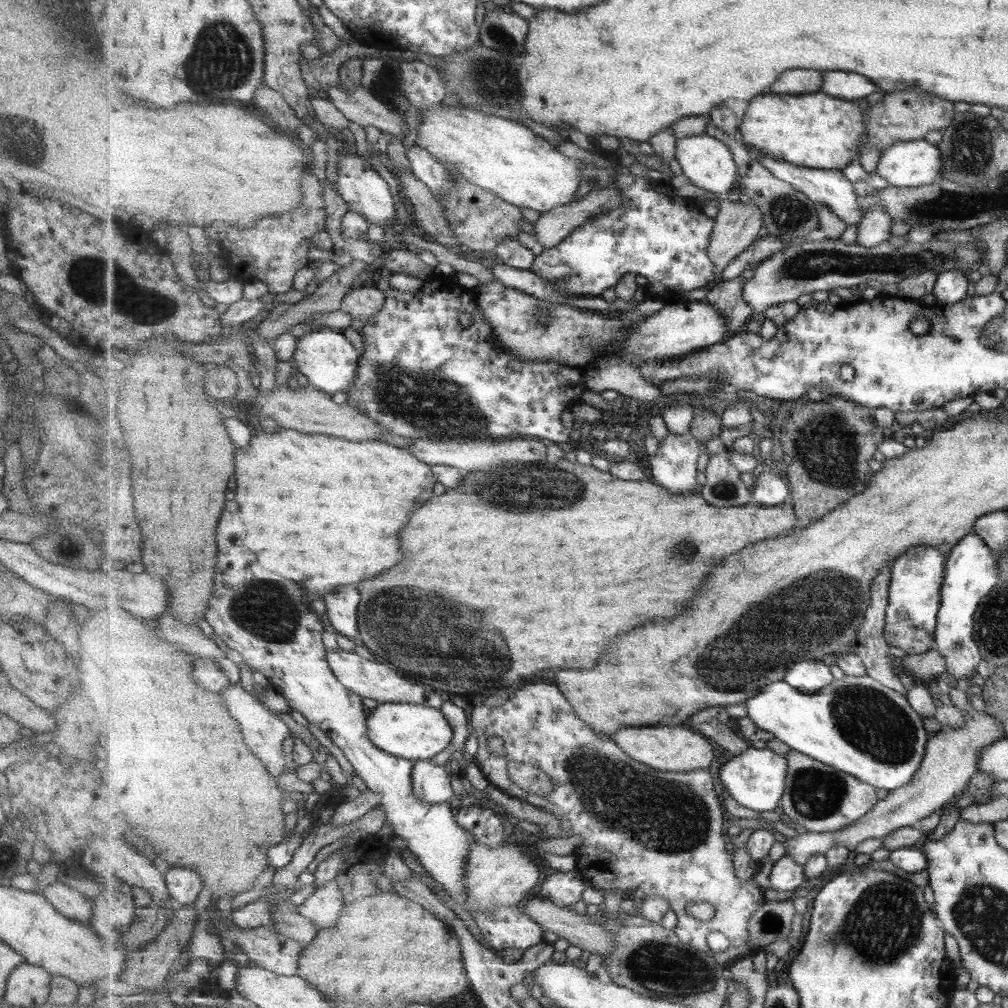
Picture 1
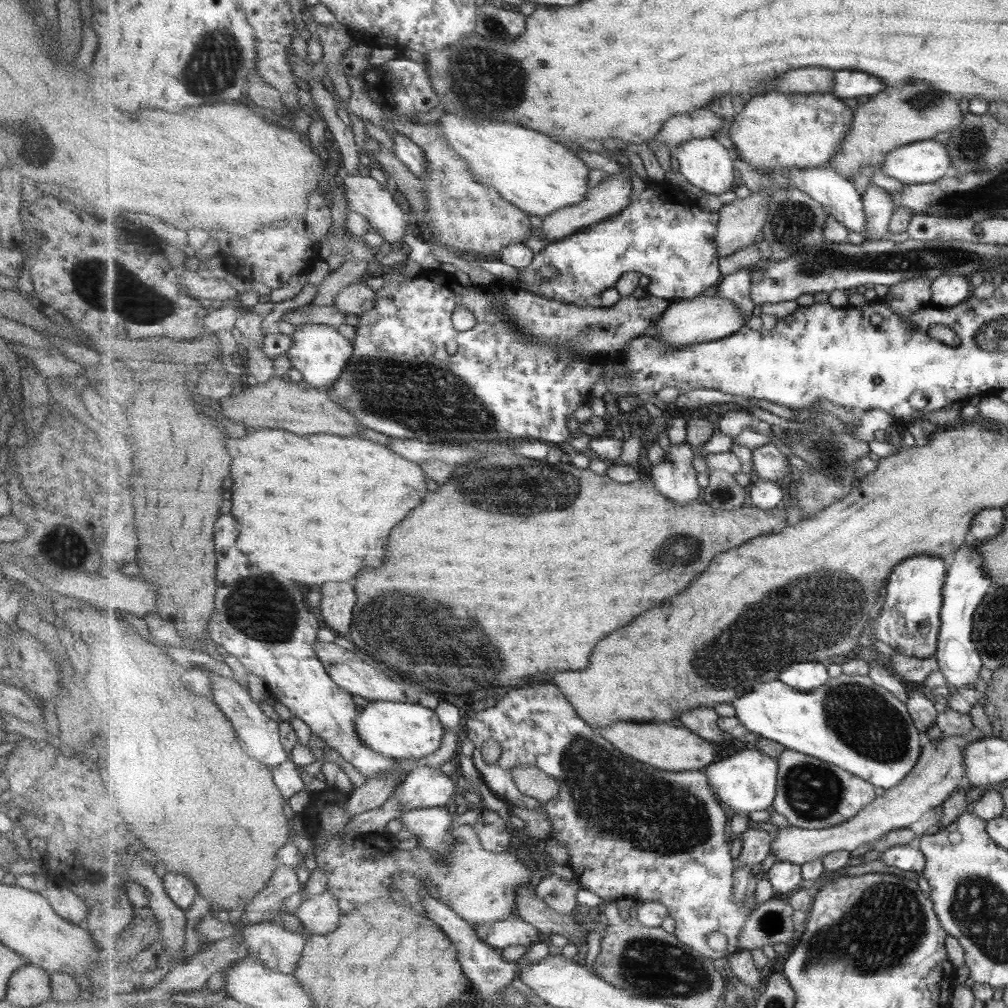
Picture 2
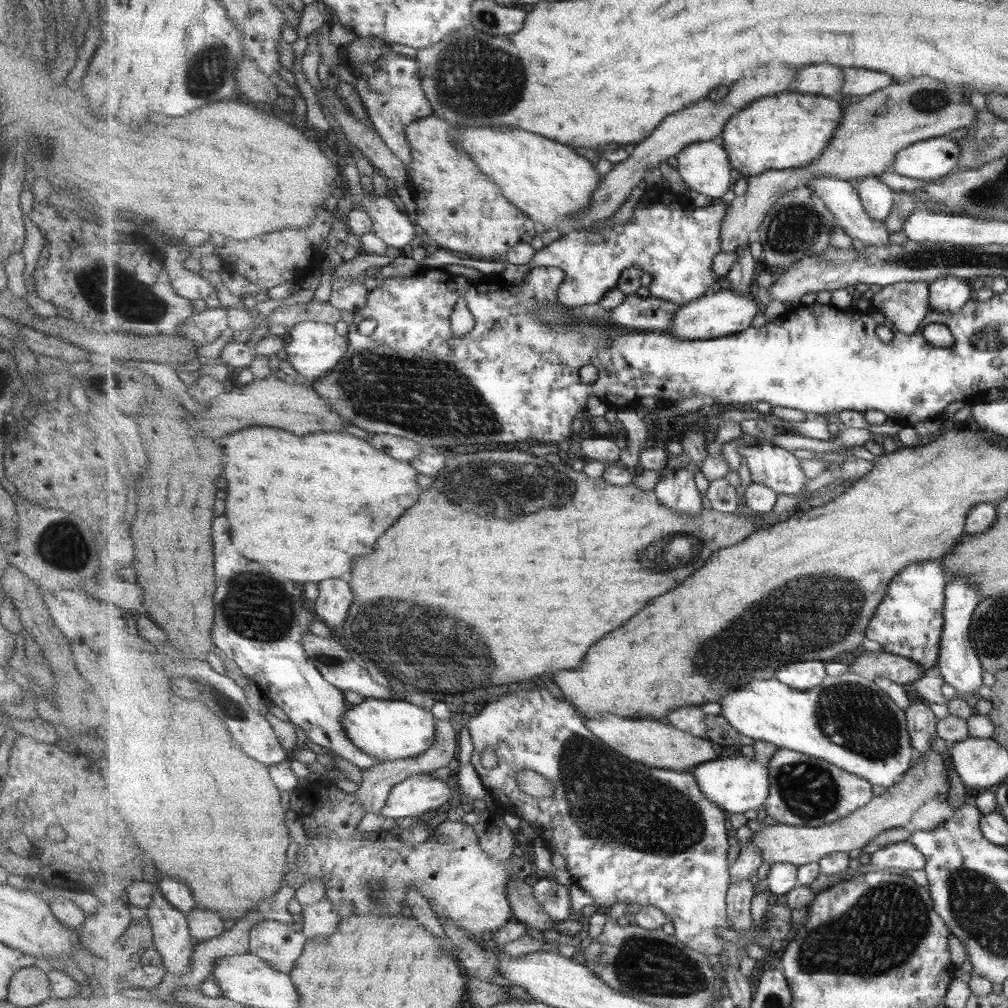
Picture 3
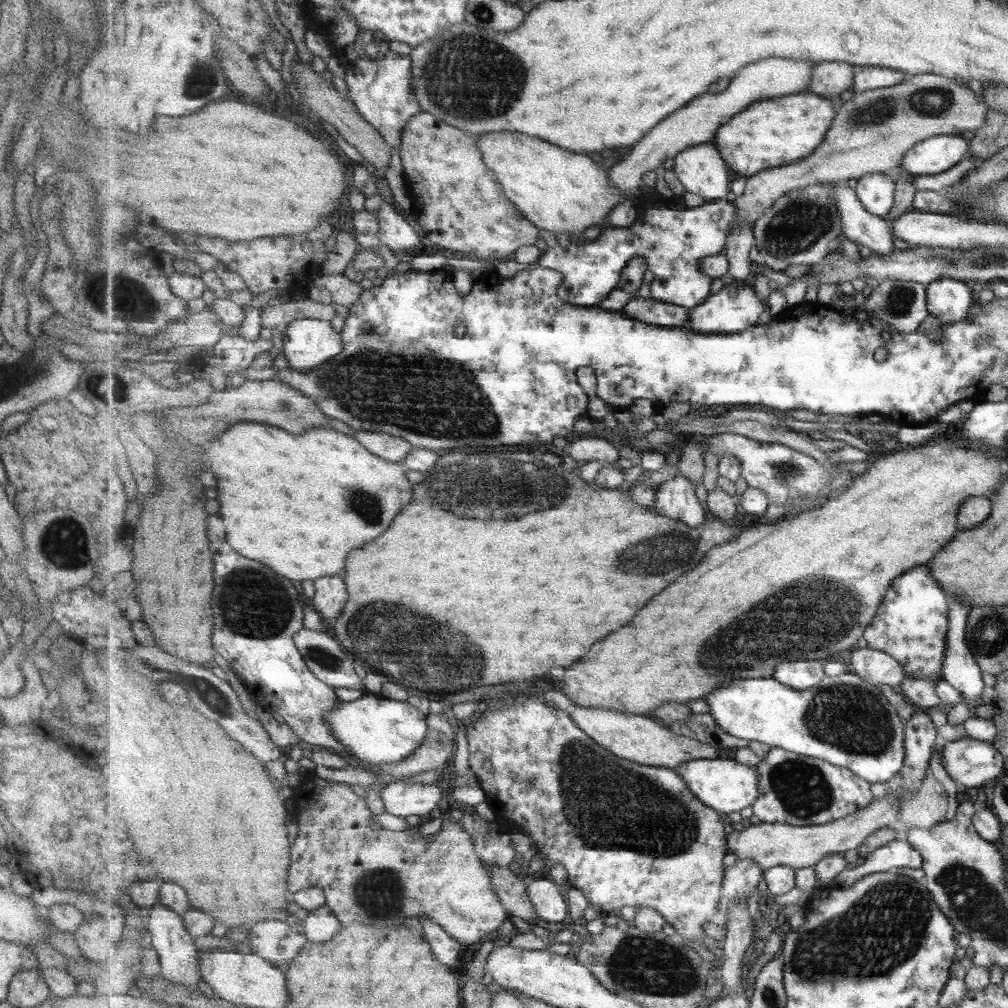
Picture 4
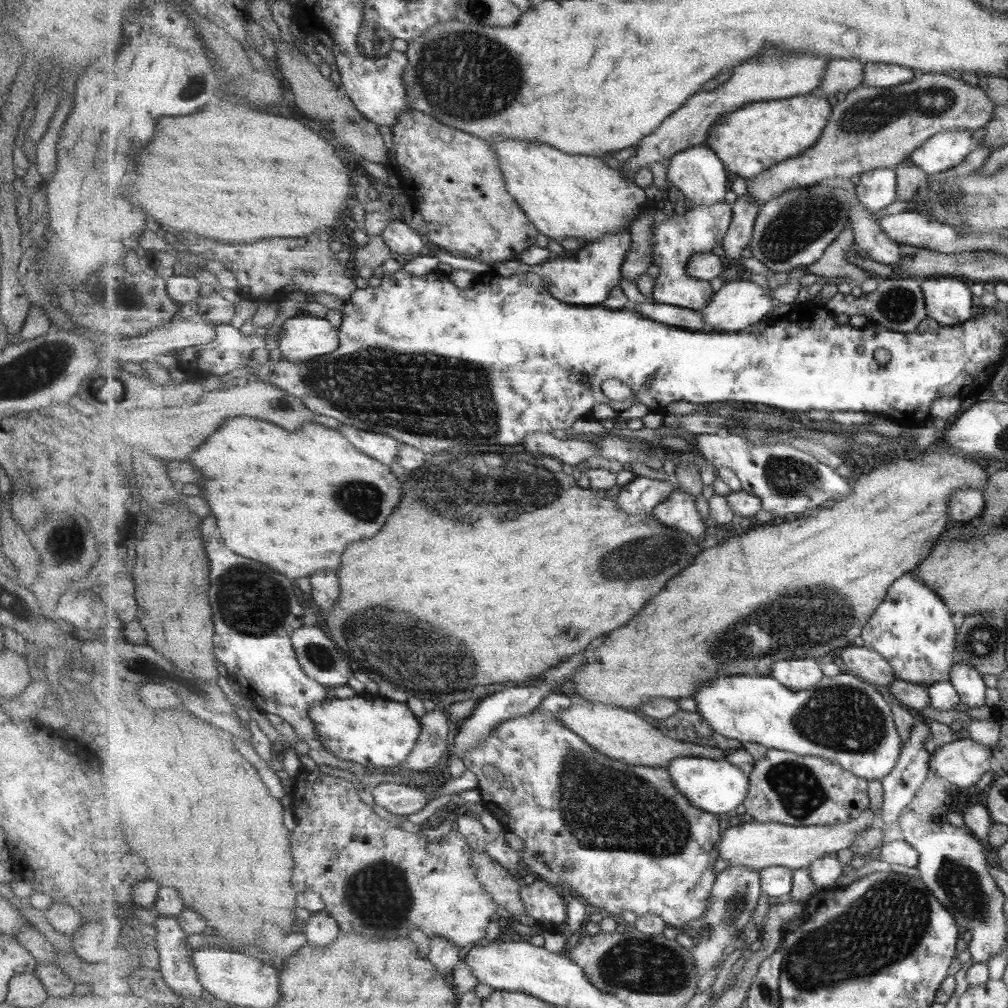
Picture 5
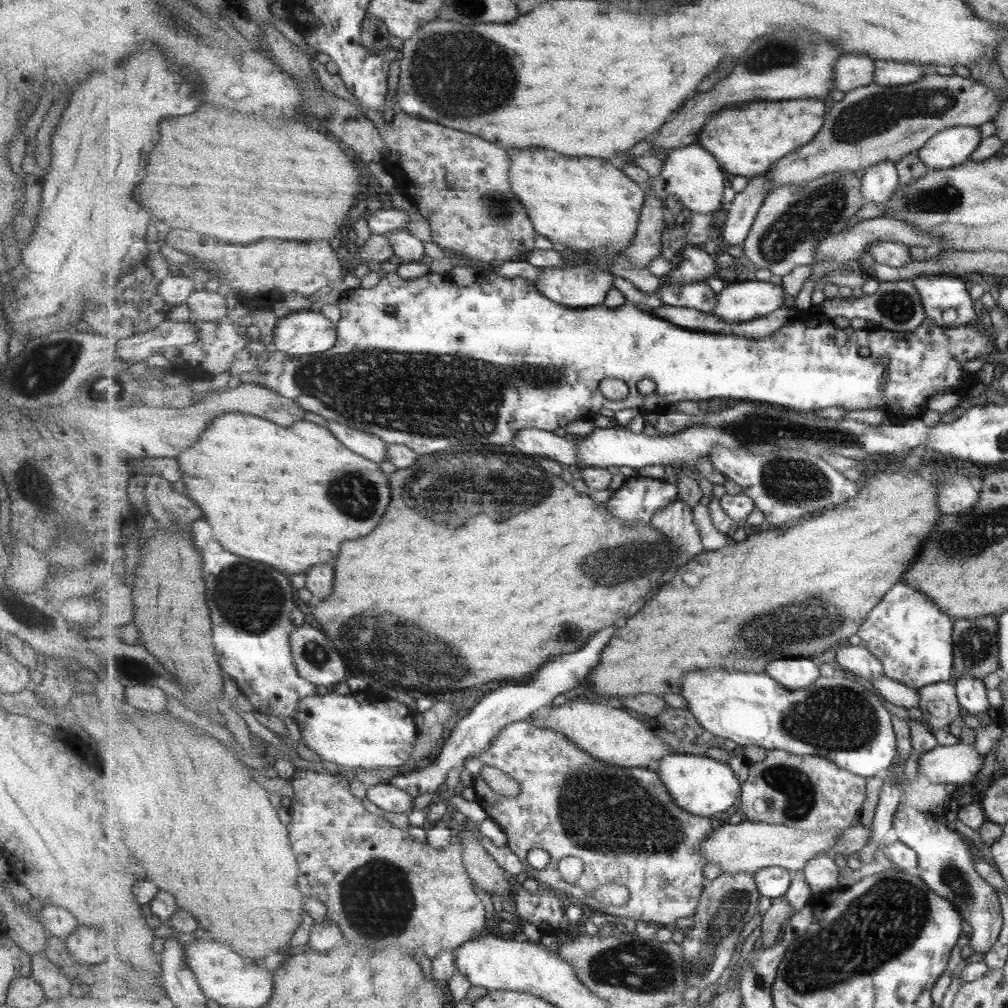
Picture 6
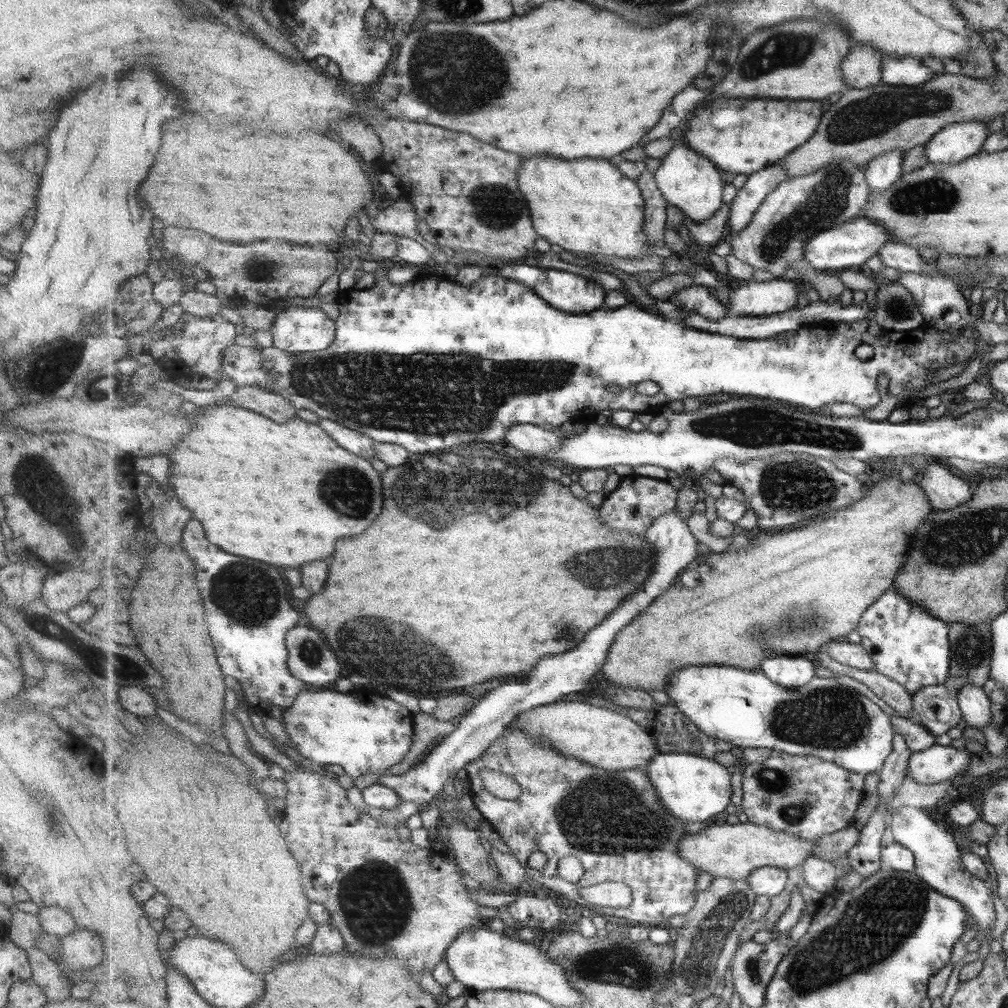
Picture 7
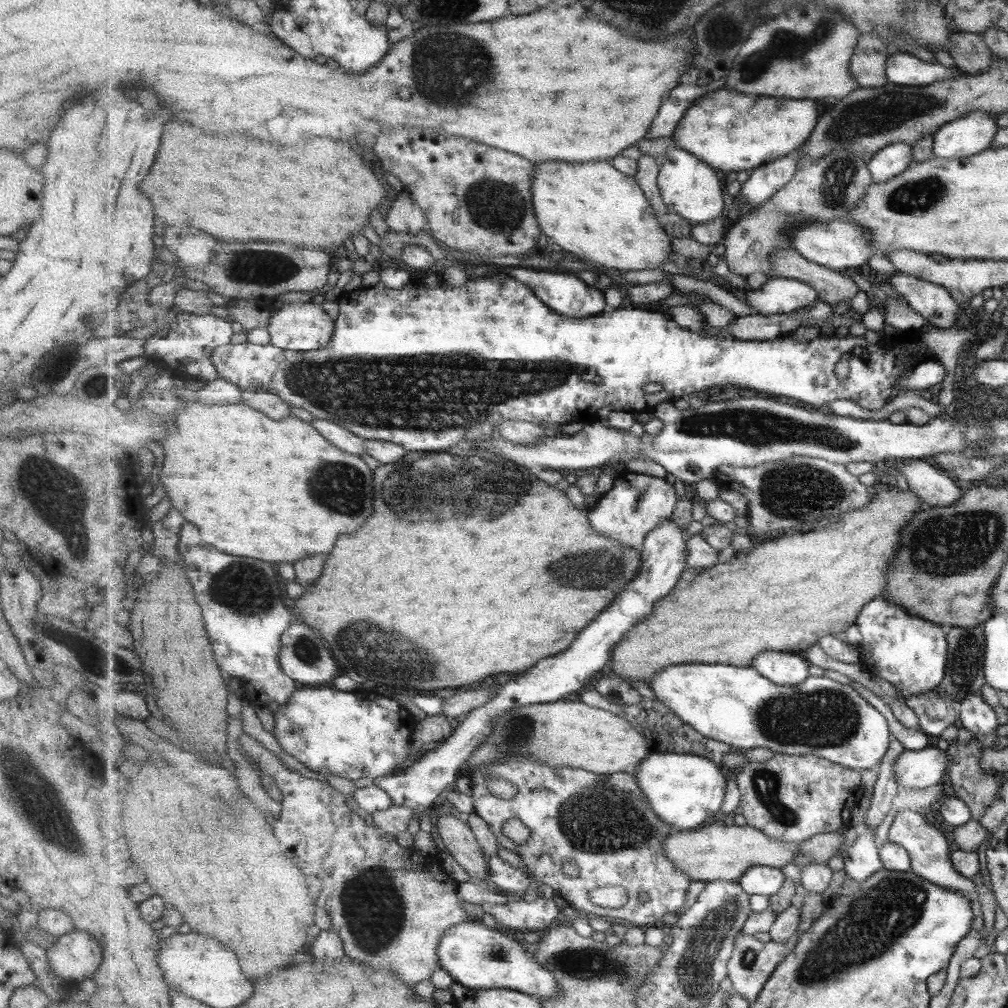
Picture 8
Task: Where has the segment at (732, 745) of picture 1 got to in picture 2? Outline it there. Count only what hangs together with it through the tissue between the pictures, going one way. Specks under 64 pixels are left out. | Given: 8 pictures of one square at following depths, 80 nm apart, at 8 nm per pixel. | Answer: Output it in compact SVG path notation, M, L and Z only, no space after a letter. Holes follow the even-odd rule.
M701 707L684 712L675 723L697 733L697 736L711 743L733 744L733 740L727 736L726 732L717 726L719 717L721 716L717 715L713 707Z

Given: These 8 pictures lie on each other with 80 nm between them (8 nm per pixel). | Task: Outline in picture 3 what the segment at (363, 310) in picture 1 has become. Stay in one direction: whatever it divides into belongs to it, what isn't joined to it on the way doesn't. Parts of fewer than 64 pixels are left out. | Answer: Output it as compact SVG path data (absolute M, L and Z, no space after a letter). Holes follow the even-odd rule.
M332 276L331 303L339 310L357 312L367 306L369 291L357 280Z

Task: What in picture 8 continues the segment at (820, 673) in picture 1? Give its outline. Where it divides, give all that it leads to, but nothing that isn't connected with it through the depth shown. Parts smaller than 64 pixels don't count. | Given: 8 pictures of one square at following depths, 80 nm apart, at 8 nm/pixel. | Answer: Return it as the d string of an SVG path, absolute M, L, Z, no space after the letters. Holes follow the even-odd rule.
M789 651L765 652L752 660L751 667L777 685L797 686L811 676L810 662Z

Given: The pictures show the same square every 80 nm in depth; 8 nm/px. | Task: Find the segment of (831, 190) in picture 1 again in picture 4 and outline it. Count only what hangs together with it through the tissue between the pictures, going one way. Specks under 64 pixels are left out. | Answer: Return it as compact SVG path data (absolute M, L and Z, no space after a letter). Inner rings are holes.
M831 183L833 200L842 214L844 236L856 245L866 246L880 256L894 252L895 240L890 221L869 212L861 203L854 184Z

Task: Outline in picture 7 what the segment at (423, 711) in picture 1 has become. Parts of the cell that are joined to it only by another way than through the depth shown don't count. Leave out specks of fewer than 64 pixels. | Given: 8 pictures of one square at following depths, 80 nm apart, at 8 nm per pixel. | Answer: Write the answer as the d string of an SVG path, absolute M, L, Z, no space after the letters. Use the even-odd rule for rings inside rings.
M324 689L322 692L303 691L297 695L292 707L283 709L284 730L288 734L290 746L301 757L312 761L314 768L324 768L325 764L337 764L353 779L368 774L387 774L387 770L399 764L407 756L413 744L415 734L415 715L397 704L391 698L379 694L361 694L361 689L350 693L333 692Z

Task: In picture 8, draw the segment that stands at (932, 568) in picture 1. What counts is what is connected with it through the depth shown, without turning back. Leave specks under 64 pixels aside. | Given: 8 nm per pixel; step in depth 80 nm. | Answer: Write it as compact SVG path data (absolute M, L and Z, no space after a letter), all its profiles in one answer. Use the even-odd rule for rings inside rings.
M884 594L863 608L856 626L863 637L859 647L862 648L864 665L873 675L895 685L895 689L901 691L903 696L917 696L931 691L944 679L948 657L944 627L907 613L901 605Z

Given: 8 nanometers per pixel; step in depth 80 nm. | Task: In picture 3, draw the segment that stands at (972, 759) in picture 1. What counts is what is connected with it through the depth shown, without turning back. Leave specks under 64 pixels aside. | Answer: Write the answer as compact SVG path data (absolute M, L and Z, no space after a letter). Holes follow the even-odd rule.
M931 748L923 757L912 761L909 770L901 781L894 784L885 793L874 796L867 806L855 811L844 819L820 827L793 826L775 822L766 827L754 827L752 843L761 849L762 857L770 866L777 863L791 863L797 867L812 862L820 862L826 856L836 852L851 852L862 849L872 838L890 828L905 826L912 812L927 799L936 797L939 788L947 789L949 784L942 758Z

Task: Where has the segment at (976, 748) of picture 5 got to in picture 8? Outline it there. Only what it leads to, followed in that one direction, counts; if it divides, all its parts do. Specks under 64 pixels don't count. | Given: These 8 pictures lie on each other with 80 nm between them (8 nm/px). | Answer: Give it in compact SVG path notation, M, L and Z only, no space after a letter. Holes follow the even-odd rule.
M936 746L905 750L895 763L894 773L898 783L905 788L927 788L941 780L945 760L949 760L948 754Z

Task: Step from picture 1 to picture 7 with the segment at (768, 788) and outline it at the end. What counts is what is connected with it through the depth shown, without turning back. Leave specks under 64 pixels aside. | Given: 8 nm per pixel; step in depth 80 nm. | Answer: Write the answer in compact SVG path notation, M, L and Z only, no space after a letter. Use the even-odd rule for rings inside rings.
M659 754L646 772L655 787L660 803L669 814L687 824L688 832L697 833L698 825L711 823L715 814L721 814L731 804L731 771L715 759L695 754Z

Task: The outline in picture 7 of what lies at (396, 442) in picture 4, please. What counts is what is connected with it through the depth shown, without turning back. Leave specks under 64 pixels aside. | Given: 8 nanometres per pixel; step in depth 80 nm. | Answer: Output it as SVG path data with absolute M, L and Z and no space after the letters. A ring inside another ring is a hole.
M332 418L319 419L318 425L345 450L365 457L367 460L375 458L374 444L376 441L366 434L351 430L351 428L335 422Z

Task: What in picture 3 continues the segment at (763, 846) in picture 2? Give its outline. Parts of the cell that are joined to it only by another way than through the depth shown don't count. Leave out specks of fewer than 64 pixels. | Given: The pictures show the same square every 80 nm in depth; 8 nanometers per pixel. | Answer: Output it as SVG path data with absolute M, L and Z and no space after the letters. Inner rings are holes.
M748 823L734 830L737 838L741 839L741 846L738 846L740 853L739 857L730 867L730 875L732 882L741 882L742 880L749 880L763 864L763 857L761 849L752 843L752 836L754 835L753 828L755 825Z

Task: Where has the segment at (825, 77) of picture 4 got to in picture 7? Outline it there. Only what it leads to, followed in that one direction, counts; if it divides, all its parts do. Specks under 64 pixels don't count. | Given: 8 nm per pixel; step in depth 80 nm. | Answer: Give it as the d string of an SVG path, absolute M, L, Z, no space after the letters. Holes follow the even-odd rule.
M871 44L857 46L844 60L844 75L851 89L877 86L884 82L884 52Z

